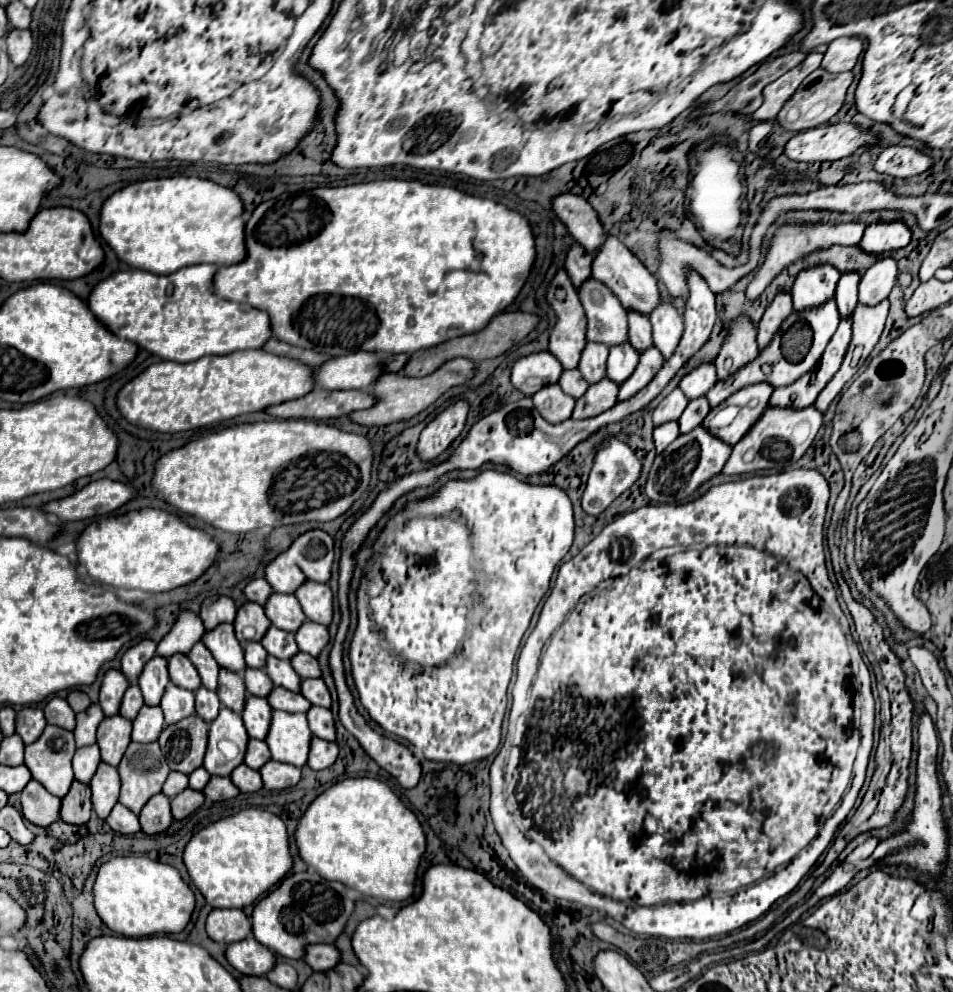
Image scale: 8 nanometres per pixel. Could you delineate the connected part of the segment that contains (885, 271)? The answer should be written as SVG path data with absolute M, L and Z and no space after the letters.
M880 255L874 265L870 265L860 277L860 303L876 305L888 297L892 285L896 283L896 261L890 255Z

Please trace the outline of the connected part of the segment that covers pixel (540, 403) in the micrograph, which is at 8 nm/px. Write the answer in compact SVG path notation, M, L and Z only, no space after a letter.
M546 385L540 391L532 395L534 407L540 411L540 415L550 423L560 423L572 415L574 399L570 395L564 395L558 385Z

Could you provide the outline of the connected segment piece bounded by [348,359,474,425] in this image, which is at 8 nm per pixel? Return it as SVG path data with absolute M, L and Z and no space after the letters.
M450 359L448 363L440 365L440 369L432 371L432 375L418 377L418 379L404 377L398 373L380 375L380 379L376 379L376 383L372 383L372 387L368 391L374 395L376 403L364 411L350 413L348 419L358 425L388 425L394 421L410 419L416 413L420 413L422 409L430 407L446 389L450 389L452 385L462 385L468 377L472 377L472 367L474 367L474 363L470 359Z

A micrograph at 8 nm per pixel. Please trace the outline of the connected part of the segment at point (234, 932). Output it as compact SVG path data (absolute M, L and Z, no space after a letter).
M212 909L206 917L206 933L218 943L234 943L250 935L250 919L240 909Z

